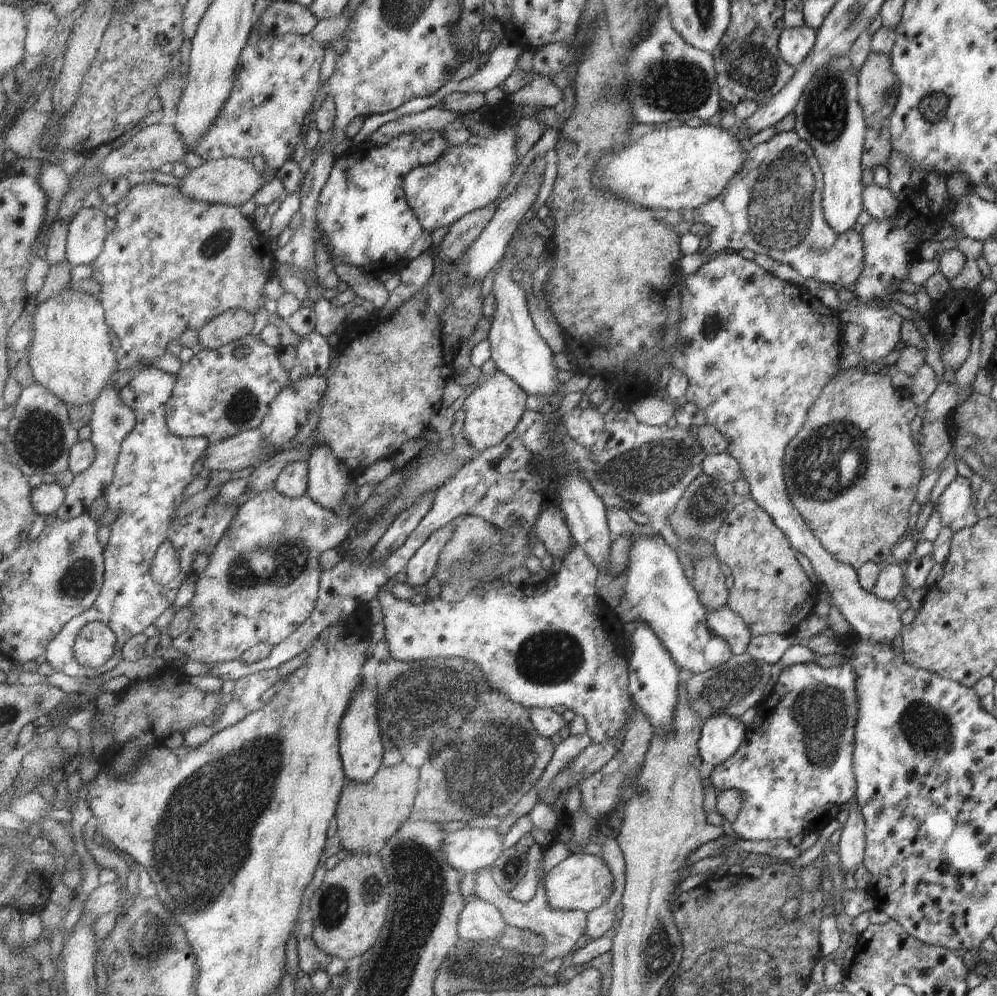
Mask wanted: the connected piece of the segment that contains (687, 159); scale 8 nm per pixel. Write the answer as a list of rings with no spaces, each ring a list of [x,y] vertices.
[[[678,123],[677,126],[655,126],[653,132],[645,136],[637,136],[631,142],[631,148],[623,146],[613,156],[609,154],[599,164],[599,180],[605,188],[615,188],[617,194],[623,194],[623,198],[631,198],[631,202],[639,202],[639,206],[647,208],[665,208],[668,211],[695,210],[715,196],[722,194],[727,182],[735,177],[737,170],[745,162],[745,152],[741,150],[741,144],[730,130],[722,130],[719,125],[708,123]]]

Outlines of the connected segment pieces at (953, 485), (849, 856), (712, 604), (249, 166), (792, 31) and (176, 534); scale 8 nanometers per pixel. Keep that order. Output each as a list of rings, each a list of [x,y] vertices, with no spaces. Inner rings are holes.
[[[956,475],[939,494],[932,510],[939,514],[942,526],[956,531],[973,526],[981,517],[973,508],[975,498],[971,494],[969,478]]]
[[[853,805],[848,808],[847,819],[839,830],[840,837],[836,844],[841,872],[855,872],[862,863],[865,848],[864,822],[859,808]]]
[[[716,556],[690,560],[690,579],[695,587],[699,600],[706,610],[717,610],[726,606],[728,590],[725,588],[724,576],[719,570]]]
[[[225,157],[218,161],[204,162],[201,166],[191,169],[186,176],[179,179],[178,187],[185,196],[189,195],[189,198],[197,202],[242,207],[270,181],[269,177],[272,177],[272,173],[266,169],[261,176],[251,162],[243,158]]]
[[[804,24],[799,28],[783,27],[778,36],[777,50],[781,60],[789,66],[796,67],[815,44],[816,31]]]
[[[151,365],[127,383],[121,390],[123,402],[136,414],[137,426],[123,441],[111,486],[105,491],[109,510],[117,512],[118,519],[110,525],[111,540],[105,549],[106,573],[102,592],[94,605],[83,614],[69,621],[46,650],[46,662],[55,671],[73,678],[103,676],[121,664],[123,647],[131,637],[143,634],[159,616],[173,605],[179,586],[193,574],[193,562],[199,554],[211,556],[231,522],[235,520],[240,506],[213,502],[181,516],[179,506],[187,486],[195,480],[195,464],[209,449],[210,442],[203,437],[179,438],[167,428],[166,406],[177,382],[178,375],[164,372]],[[172,518],[172,520],[169,520]],[[165,541],[175,546],[181,565],[181,574],[175,581],[161,586],[151,576],[153,560]],[[88,622],[105,623],[116,634],[115,656],[99,668],[81,666],[73,654],[75,638]]]

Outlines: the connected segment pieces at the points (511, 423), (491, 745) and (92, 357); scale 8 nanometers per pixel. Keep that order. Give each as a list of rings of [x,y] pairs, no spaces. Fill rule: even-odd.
[[[497,369],[481,385],[471,388],[469,396],[465,398],[461,406],[465,414],[462,436],[469,440],[477,453],[501,444],[522,421],[529,397],[514,378]]]
[[[440,658],[439,660],[422,660],[419,662],[403,662],[395,659],[387,660],[387,662],[377,663],[374,660],[363,666],[365,670],[365,679],[367,682],[377,684],[377,706],[379,706],[379,726],[382,730],[382,739],[384,744],[383,765],[387,767],[397,766],[402,762],[406,762],[407,766],[418,767],[419,782],[418,794],[414,804],[414,810],[410,820],[429,820],[429,822],[451,822],[455,820],[468,822],[473,818],[486,820],[488,823],[503,818],[509,810],[521,802],[521,798],[525,794],[531,792],[531,788],[538,786],[543,773],[550,765],[551,759],[554,757],[556,746],[553,745],[550,738],[539,734],[535,728],[531,717],[530,709],[513,702],[507,694],[493,690],[491,684],[485,680],[483,670],[477,668],[470,660],[464,658]]]
[[[64,289],[37,307],[35,338],[29,362],[36,382],[47,387],[70,406],[89,406],[118,372],[118,352],[113,351],[106,310],[99,297]]]

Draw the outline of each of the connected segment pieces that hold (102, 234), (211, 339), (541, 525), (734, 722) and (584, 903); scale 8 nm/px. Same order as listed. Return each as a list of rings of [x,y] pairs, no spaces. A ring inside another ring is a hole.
[[[104,207],[81,209],[69,226],[67,259],[71,267],[90,264],[103,252],[107,231],[107,214]]]
[[[228,310],[211,320],[199,331],[199,342],[203,349],[217,349],[251,335],[255,326],[255,316],[247,310]]]
[[[548,504],[541,512],[535,526],[535,532],[544,548],[553,556],[563,559],[569,552],[574,538],[567,526],[563,511],[555,504]]]
[[[718,714],[703,722],[698,745],[703,762],[711,766],[719,765],[733,756],[746,738],[745,726],[737,717]]]
[[[570,854],[553,867],[545,879],[545,892],[549,906],[555,910],[582,910],[590,913],[609,904],[614,893],[617,873],[614,873],[600,854]]]

